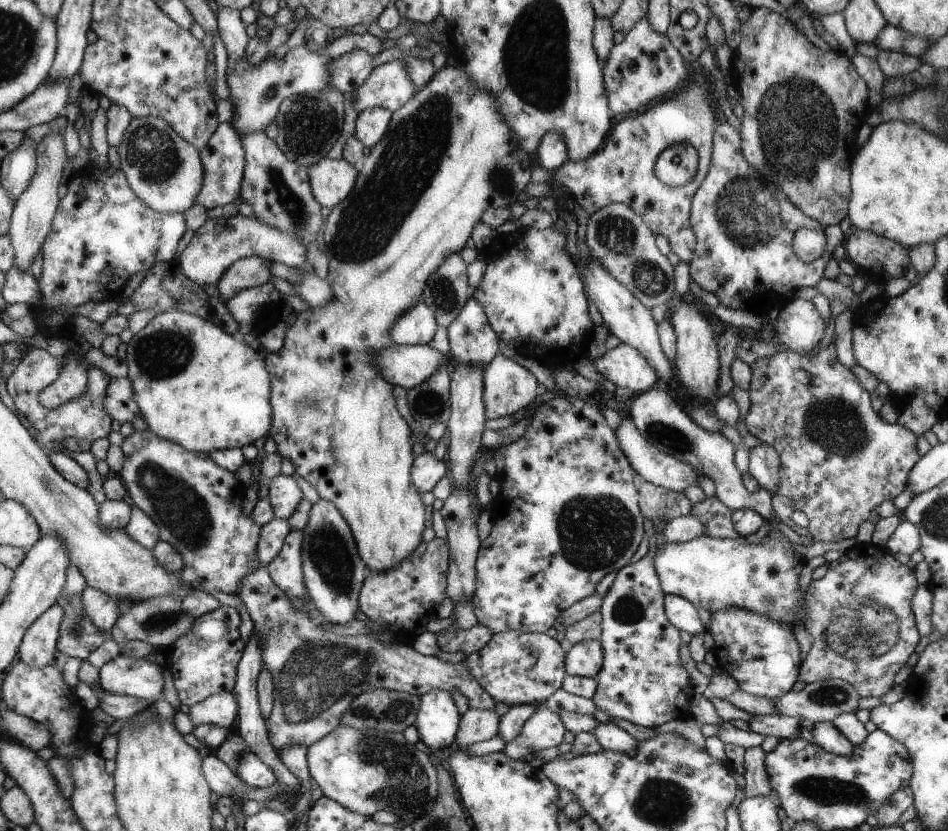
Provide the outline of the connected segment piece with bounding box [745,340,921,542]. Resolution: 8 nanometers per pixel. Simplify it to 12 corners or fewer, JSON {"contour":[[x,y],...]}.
{"contour":[[836,357],[750,365],[748,432],[814,541],[854,538],[921,460]]}

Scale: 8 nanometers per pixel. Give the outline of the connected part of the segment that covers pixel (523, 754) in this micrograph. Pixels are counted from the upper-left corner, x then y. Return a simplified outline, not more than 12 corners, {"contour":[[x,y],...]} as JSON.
{"contour":[[542,704],[506,744],[511,759],[529,760],[558,747],[566,734],[560,714]]}

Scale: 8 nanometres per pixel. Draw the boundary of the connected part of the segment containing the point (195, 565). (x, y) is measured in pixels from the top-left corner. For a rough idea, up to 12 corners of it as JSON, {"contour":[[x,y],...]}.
{"contour":[[149,428],[120,475],[195,587],[262,567],[244,486]]}

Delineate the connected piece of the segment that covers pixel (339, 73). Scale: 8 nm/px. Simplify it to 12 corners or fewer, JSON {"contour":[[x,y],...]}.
{"contour":[[358,49],[329,62],[328,84],[354,92],[374,55]]}

